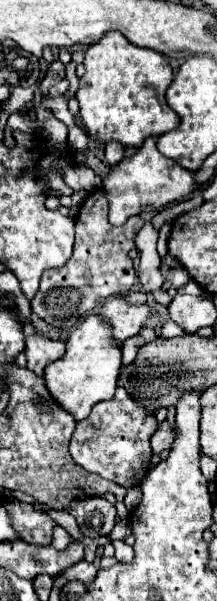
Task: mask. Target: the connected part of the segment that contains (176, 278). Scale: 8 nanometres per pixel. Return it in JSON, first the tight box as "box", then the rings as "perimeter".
{"box":[160,265,190,287],"perimeter":[[[160,265],[160,271],[164,275],[164,281],[168,281],[172,287],[180,287],[180,285],[186,285],[190,281],[190,275],[186,273],[186,269],[172,269],[166,267],[166,265]]]}

